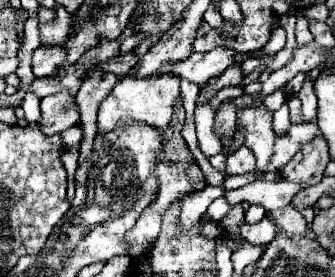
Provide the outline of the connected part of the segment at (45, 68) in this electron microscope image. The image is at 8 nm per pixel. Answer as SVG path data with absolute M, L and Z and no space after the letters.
M41 45L33 53L33 73L35 77L49 77L61 67L61 63L67 59L65 49L61 45Z

